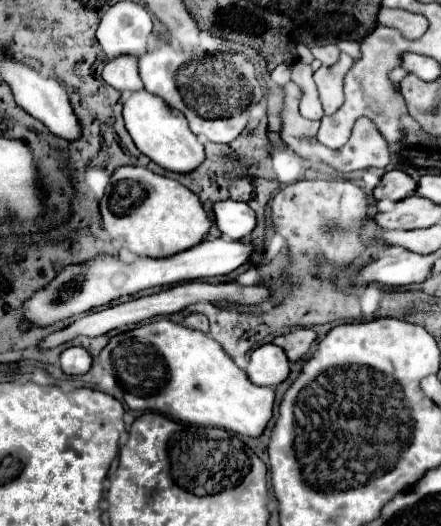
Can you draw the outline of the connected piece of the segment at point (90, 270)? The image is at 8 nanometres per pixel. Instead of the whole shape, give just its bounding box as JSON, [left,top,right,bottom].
[24,239,254,327]

